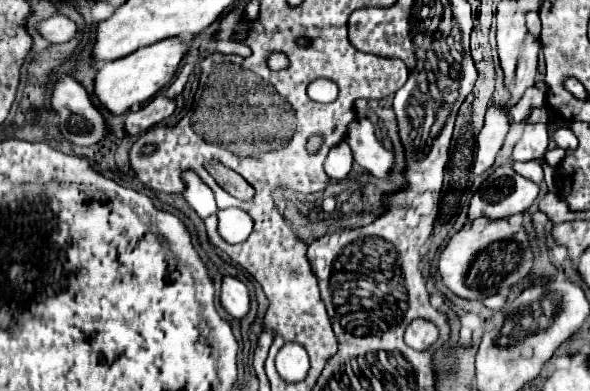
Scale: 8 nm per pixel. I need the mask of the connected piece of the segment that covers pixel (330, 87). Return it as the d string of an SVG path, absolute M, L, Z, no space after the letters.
M317 79L307 87L309 97L322 103L333 102L338 96L338 86L328 79Z

